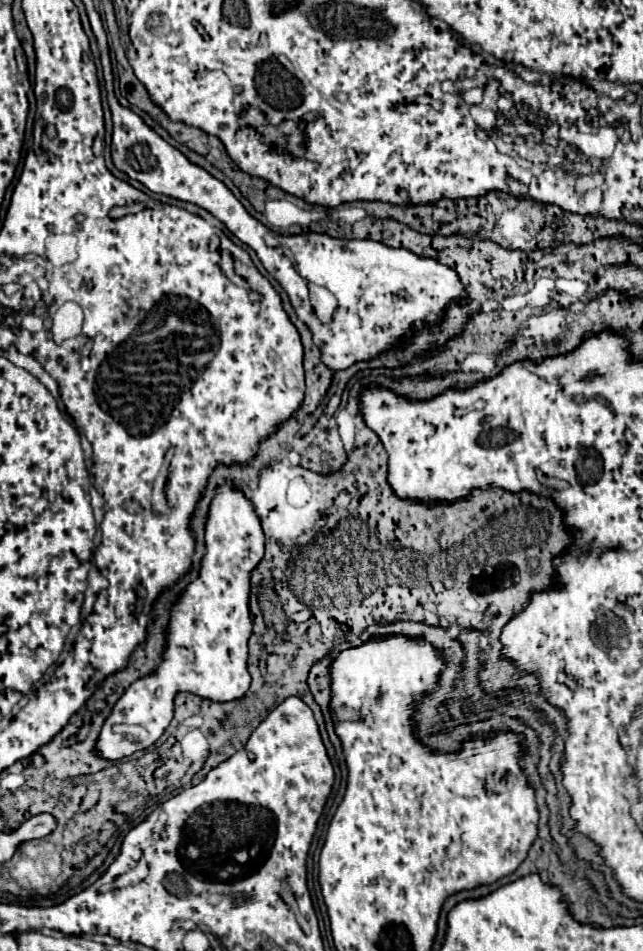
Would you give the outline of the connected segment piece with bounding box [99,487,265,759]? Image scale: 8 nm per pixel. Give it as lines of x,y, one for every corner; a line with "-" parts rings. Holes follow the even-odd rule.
219,489
209,509
205,543
207,553
201,563
199,579
189,583
185,593
173,605
167,647
157,671
135,681
115,703
103,725
99,755
105,759
119,759
131,751
152,746
173,719
175,693
189,691
211,701
233,701
245,695
245,687
251,683
251,675
247,671
247,641
251,637
251,571
263,559
265,535
257,513
241,491
-
135,723
147,729
147,737
137,743
123,743
123,751
119,751
115,745
117,735
113,733
113,725

